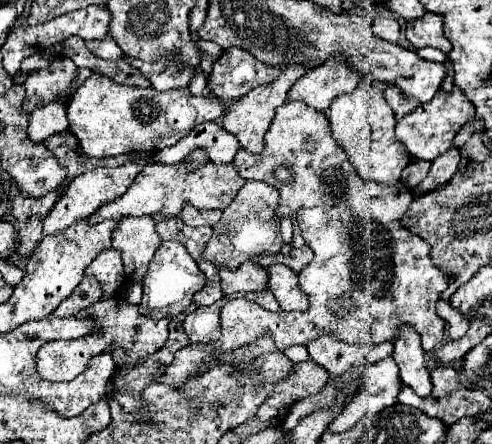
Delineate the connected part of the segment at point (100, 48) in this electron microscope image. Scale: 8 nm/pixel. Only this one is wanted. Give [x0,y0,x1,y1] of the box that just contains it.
[86,35,128,61]

